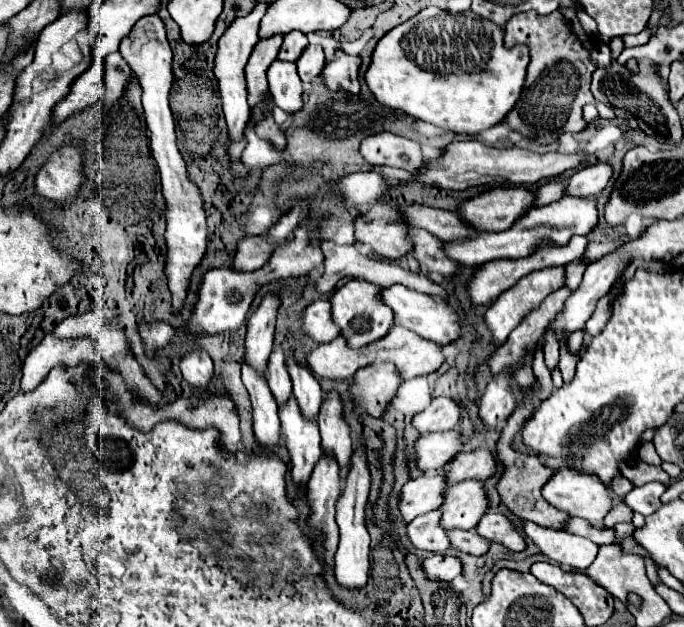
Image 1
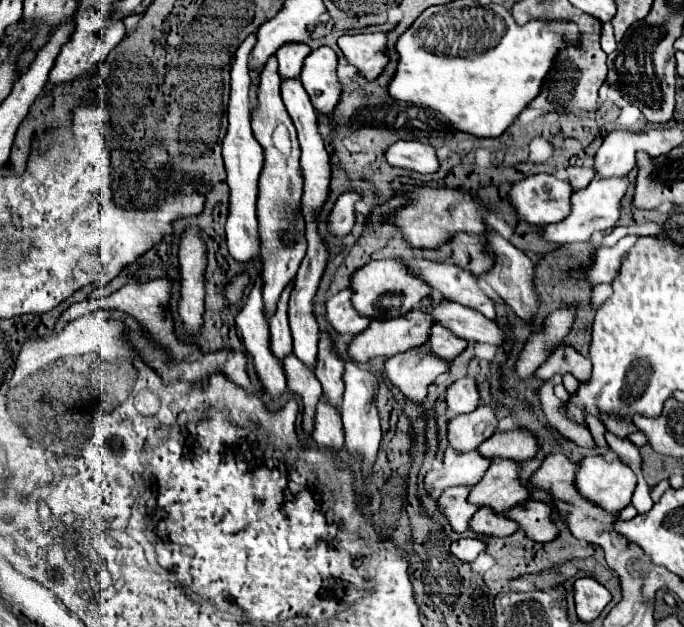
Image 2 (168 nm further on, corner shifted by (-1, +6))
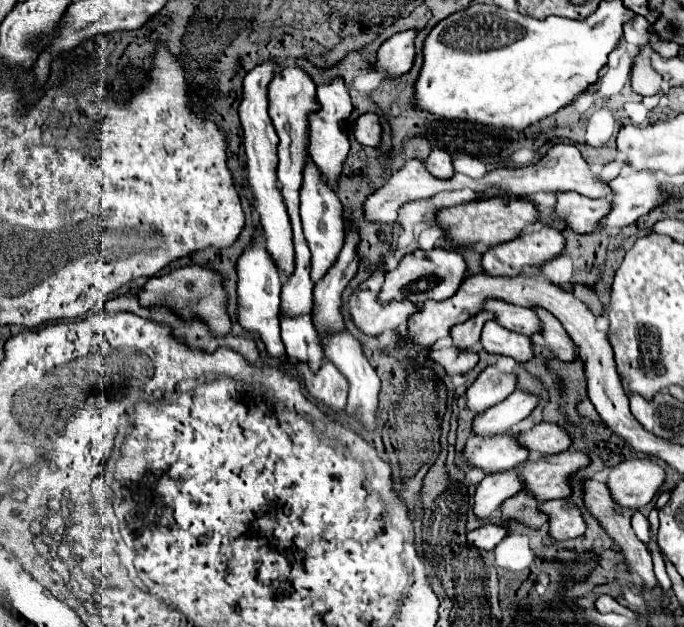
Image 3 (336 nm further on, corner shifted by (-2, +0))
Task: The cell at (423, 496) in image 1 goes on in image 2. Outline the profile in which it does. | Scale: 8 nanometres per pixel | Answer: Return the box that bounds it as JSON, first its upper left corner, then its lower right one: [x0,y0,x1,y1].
[425,449,491,493]

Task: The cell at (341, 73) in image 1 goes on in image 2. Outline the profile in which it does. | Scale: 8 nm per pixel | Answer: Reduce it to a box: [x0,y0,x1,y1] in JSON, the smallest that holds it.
[339,33,387,81]

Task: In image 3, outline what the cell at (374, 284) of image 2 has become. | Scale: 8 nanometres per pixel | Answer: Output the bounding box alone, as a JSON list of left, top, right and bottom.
[378,247,466,303]

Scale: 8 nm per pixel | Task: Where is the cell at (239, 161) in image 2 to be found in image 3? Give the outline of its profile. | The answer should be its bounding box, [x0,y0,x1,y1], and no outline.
[238,241,286,357]

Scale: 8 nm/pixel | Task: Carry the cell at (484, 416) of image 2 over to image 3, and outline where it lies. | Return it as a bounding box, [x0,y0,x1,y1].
[474,389,540,435]

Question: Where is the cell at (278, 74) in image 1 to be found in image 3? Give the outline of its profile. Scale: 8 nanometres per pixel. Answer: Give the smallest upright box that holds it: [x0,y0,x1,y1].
[300,159,344,283]

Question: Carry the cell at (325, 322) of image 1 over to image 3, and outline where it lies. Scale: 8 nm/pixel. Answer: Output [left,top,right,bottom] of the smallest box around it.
[350,289,422,335]

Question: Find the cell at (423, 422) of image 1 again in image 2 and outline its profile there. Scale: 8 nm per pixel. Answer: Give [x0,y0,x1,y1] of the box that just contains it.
[445,377,479,417]

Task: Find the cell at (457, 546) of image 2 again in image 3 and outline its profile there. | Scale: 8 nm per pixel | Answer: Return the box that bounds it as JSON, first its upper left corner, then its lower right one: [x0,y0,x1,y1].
[468,525,508,551]

